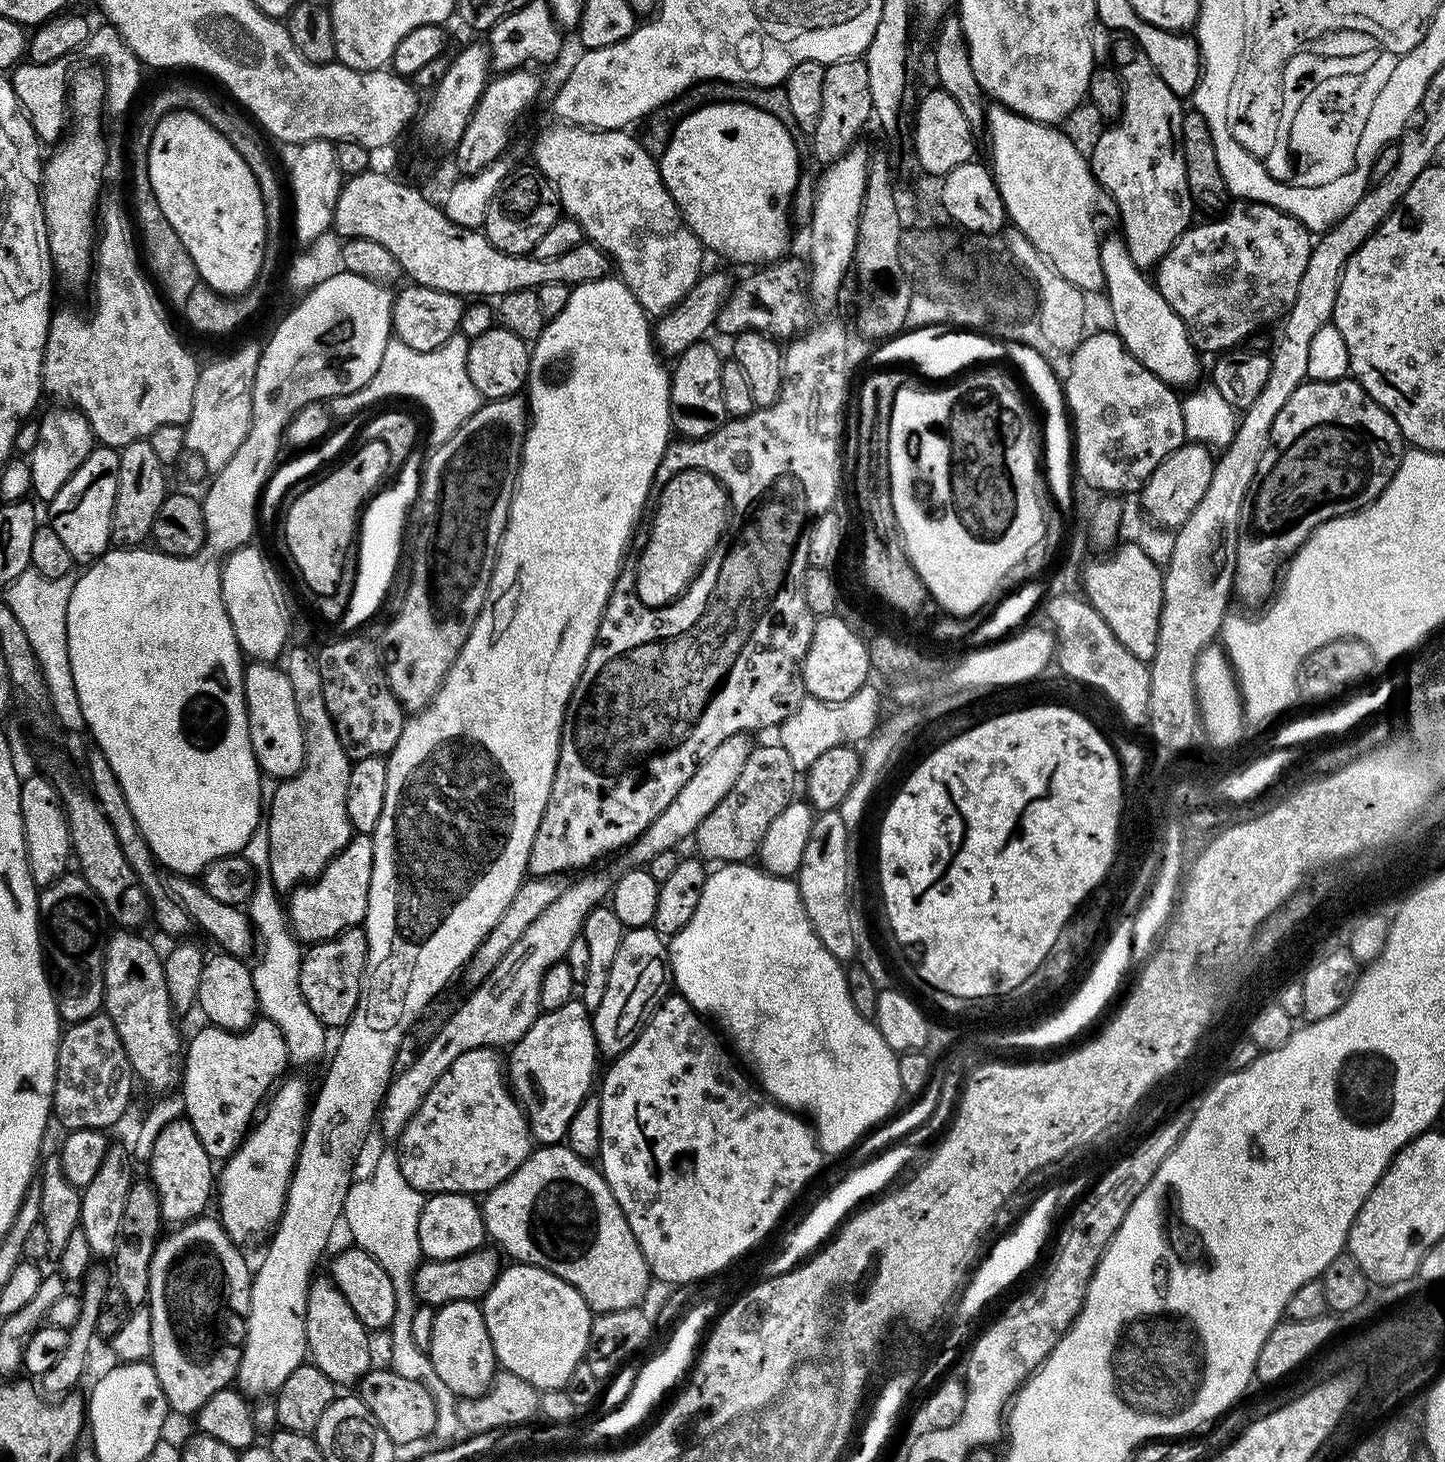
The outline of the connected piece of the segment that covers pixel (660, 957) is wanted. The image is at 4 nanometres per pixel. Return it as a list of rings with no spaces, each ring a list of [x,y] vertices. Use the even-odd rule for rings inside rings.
[[[629,928],[618,946],[614,966],[610,966],[610,978],[606,982],[606,994],[602,1002],[591,1013],[592,1029],[601,1057],[621,1056],[638,1038],[663,1000],[670,995],[672,964],[668,961],[668,944],[665,937],[651,928]]]

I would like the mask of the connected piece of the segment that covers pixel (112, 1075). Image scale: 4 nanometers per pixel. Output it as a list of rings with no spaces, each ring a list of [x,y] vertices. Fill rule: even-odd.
[[[96,1013],[63,1031],[56,1055],[52,1113],[65,1131],[108,1130],[125,1114],[132,1096],[132,1084],[132,1067],[120,1035],[107,1013]]]

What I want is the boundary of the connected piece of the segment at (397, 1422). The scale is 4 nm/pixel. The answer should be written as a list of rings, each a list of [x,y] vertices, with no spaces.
[[[376,1366],[358,1381],[358,1395],[370,1410],[370,1414],[374,1414],[382,1430],[386,1430],[393,1445],[412,1444],[423,1436],[426,1438],[432,1436],[436,1422],[436,1406],[430,1390],[426,1390],[422,1382],[412,1382],[410,1378],[402,1378],[402,1374],[394,1374],[391,1367]]]

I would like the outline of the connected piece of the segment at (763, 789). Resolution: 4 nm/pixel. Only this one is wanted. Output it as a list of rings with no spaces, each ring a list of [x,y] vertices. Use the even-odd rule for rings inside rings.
[[[757,743],[750,758],[746,758],[746,766],[742,766],[742,774],[738,774],[738,782],[734,782],[730,794],[726,794],[726,798],[722,798],[722,802],[718,802],[718,806],[714,806],[714,810],[710,810],[696,827],[694,841],[700,847],[699,855],[726,864],[751,861],[760,851],[760,843],[766,838],[766,830],[770,830],[770,822],[774,822],[774,818],[792,803],[795,788],[797,791],[798,771],[783,746]]]

